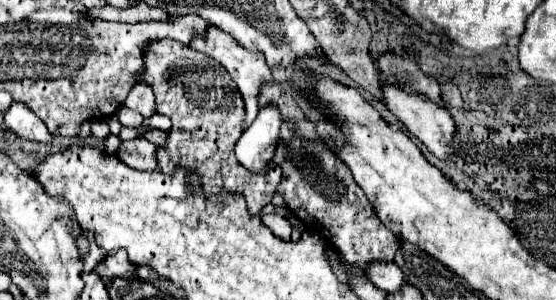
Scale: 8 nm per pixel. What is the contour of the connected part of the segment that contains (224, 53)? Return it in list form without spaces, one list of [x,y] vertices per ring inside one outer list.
[[[210,27],[208,33],[206,33],[206,39],[200,39],[200,37],[192,39],[190,46],[197,51],[210,55],[210,57],[214,57],[218,63],[222,63],[222,67],[230,73],[230,77],[238,85],[238,91],[242,93],[242,99],[244,99],[244,105],[246,105],[246,119],[244,119],[244,127],[242,127],[242,131],[246,131],[260,111],[258,93],[260,93],[262,85],[274,83],[272,71],[268,69],[262,53],[254,53],[254,51],[248,51],[248,49],[240,47],[238,41],[234,41],[234,37],[230,37],[226,31],[222,31],[218,27]]]

